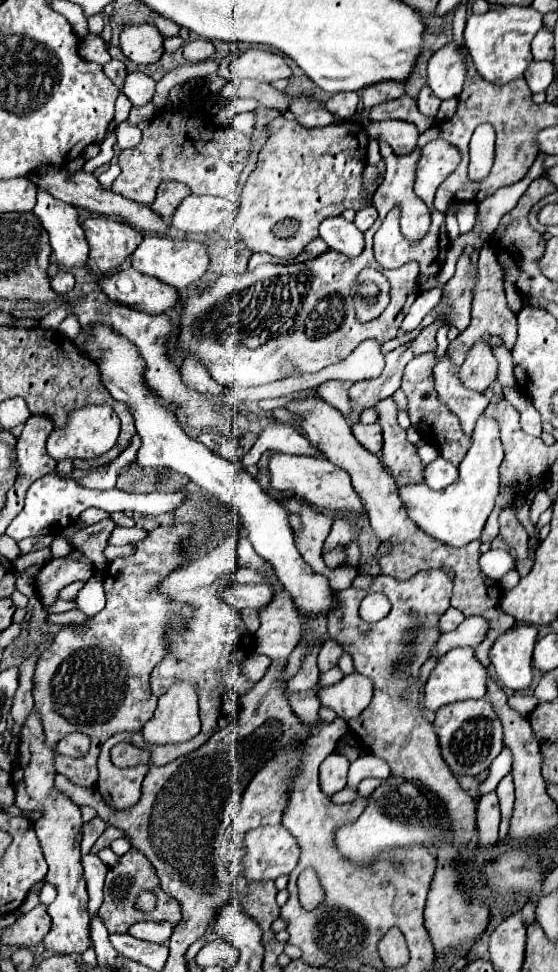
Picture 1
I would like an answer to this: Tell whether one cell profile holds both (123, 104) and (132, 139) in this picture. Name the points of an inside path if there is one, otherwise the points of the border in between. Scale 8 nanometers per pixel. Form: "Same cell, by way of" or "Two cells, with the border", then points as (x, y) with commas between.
Two cells, with the border (115, 131), (115, 129), (118, 127), (118, 124), (121, 124), (122, 122), (124, 122), (124, 120), (128, 119)

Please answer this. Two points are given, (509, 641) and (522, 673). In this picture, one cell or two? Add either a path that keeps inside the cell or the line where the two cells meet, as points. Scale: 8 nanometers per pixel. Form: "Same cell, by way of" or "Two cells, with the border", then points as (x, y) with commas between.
Same cell, by way of (519, 657)

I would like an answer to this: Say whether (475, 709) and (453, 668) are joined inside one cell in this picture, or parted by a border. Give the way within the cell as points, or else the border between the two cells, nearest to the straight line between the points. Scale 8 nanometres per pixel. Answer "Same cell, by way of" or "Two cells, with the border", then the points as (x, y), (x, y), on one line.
Two cells, with the border (436, 713), (440, 708), (443, 708), (448, 704), (453, 704), (462, 700), (480, 699), (487, 697)

